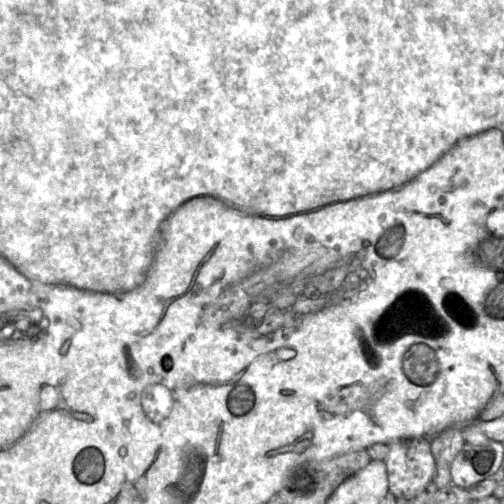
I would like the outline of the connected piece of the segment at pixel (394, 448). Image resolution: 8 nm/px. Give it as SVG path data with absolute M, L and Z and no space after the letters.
M400 439L388 445L385 465L389 492L408 501L432 481L436 462L431 453L430 439Z

